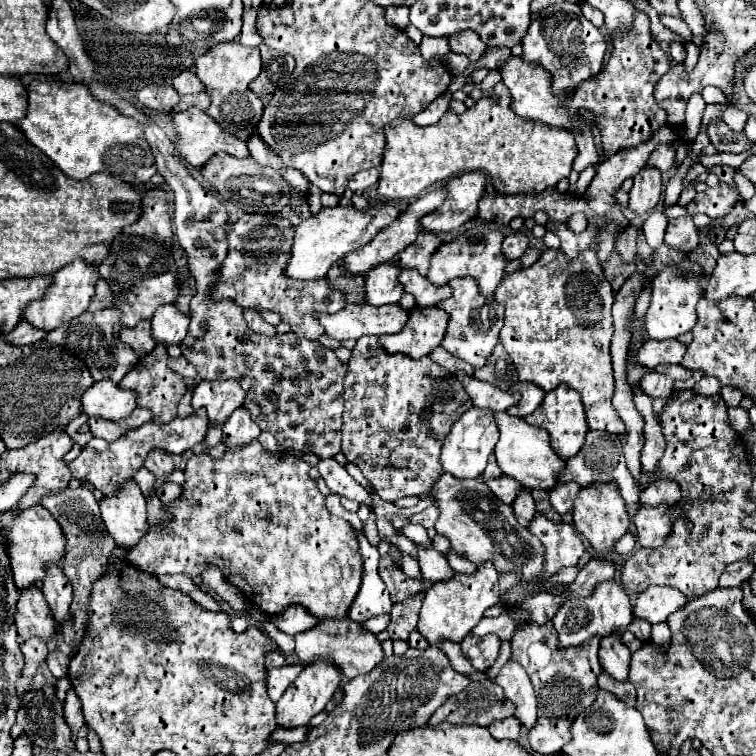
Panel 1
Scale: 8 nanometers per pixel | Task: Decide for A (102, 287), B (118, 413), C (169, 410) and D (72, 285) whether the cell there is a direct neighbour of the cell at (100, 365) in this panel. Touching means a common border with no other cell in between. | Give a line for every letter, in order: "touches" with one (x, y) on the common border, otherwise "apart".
A: touches (99, 309)
B: touches (106, 379)
C: touches (130, 369)
D: touches (69, 320)

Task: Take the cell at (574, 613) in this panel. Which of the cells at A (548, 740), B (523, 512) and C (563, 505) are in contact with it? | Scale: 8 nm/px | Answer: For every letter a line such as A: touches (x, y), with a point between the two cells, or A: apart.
A: touches (572, 645)
B: apart
C: apart

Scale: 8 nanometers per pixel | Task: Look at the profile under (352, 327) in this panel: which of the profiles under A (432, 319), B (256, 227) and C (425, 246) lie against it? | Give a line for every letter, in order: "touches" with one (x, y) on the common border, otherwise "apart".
A: touches (400, 329)
B: touches (327, 312)
C: apart

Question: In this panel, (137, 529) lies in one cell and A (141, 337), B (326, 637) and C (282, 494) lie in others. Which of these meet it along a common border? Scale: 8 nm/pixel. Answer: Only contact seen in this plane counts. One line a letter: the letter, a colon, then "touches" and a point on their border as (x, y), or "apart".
A: apart
B: apart
C: touches (140, 539)

